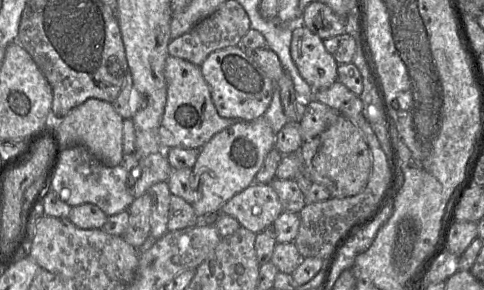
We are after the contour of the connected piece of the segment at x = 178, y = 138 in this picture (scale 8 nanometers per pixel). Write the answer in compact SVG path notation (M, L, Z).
M168 56L164 75L167 100L159 126L162 147L201 149L216 133L237 122L245 122L236 118L223 118L218 114L211 98L210 88L199 66L178 57Z

